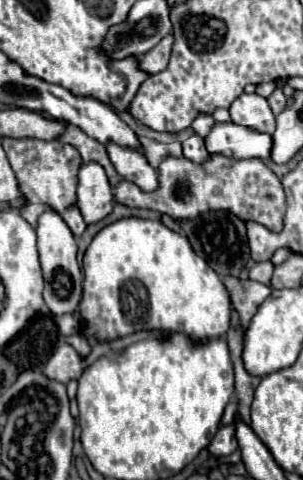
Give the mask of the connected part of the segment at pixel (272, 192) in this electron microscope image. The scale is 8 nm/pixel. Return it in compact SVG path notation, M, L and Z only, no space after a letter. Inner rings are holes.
M166 156L158 166L158 188L144 192L128 180L120 180L120 204L130 208L150 208L174 220L194 220L210 210L226 210L244 222L256 222L272 232L280 232L286 212L286 196L280 178L264 160L210 156L206 162L192 162L184 156Z

